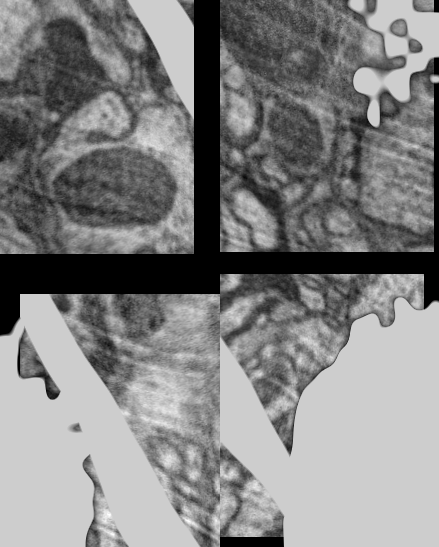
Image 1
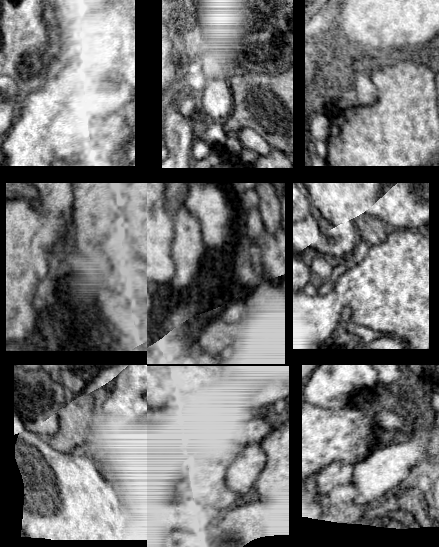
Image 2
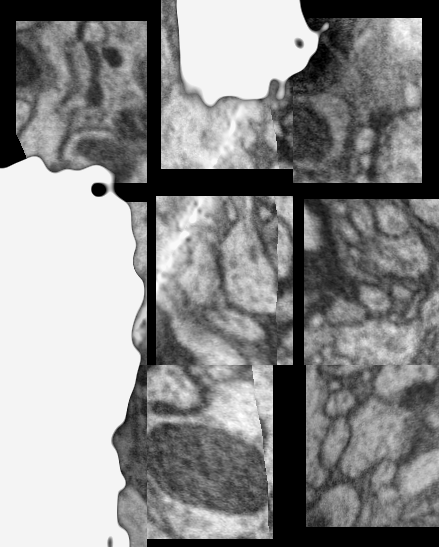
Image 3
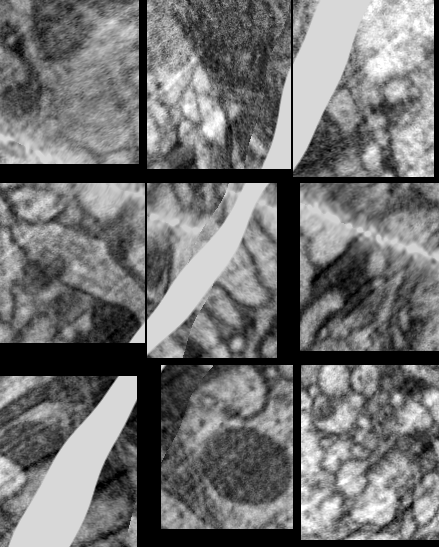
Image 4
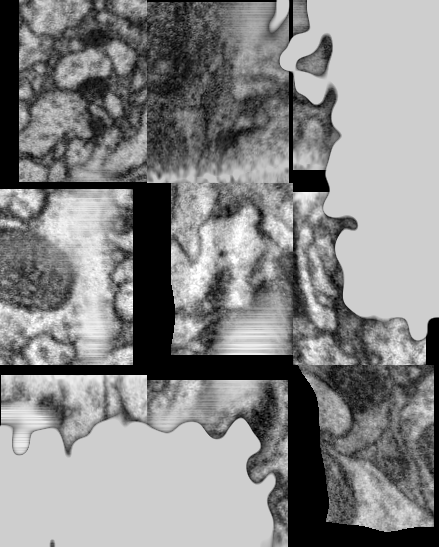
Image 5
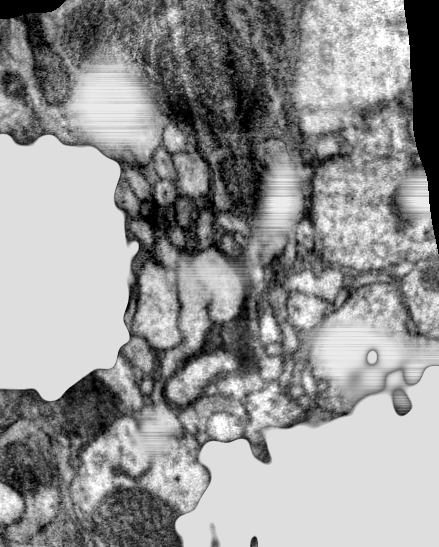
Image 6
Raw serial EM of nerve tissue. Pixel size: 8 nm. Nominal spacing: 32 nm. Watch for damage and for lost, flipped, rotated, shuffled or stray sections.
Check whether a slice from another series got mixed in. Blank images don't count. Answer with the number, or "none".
none

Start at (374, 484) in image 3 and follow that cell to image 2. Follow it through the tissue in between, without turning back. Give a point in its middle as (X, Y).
(335, 474)

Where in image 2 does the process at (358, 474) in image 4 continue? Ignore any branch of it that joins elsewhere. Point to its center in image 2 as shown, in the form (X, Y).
(243, 474)

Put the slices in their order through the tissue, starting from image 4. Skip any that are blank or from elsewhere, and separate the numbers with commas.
4, 6, 5, 1, 3, 2

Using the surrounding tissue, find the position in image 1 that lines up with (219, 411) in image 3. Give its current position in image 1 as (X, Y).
(139, 134)

